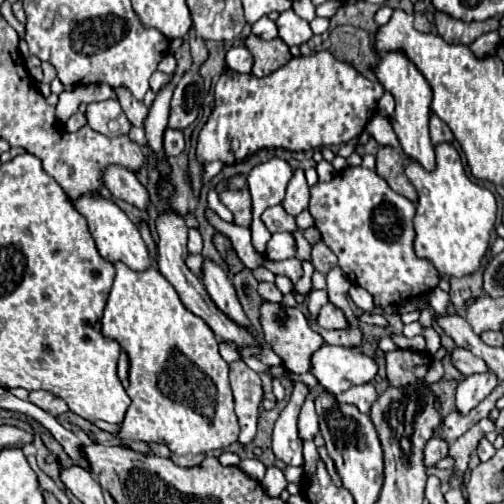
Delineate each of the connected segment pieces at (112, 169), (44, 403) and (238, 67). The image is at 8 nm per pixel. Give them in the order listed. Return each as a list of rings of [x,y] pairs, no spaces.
[[[108,166],[102,172],[102,180],[114,198],[122,198],[140,210],[144,210],[150,204],[146,188],[138,182],[132,170],[124,166]]]
[[[36,390],[36,392],[30,392],[30,398],[28,398],[32,404],[36,404],[36,406],[40,406],[40,408],[44,408],[48,414],[52,414],[52,416],[60,416],[60,414],[64,414],[64,412],[68,412],[68,406],[66,406],[66,402],[64,400],[60,400],[60,398],[56,398],[54,394],[50,394],[50,392],[46,392],[46,390]]]
[[[232,46],[228,50],[228,54],[226,54],[226,64],[234,72],[250,72],[252,64],[254,64],[254,58],[252,58],[252,54],[250,54],[248,48],[244,48],[244,46]]]

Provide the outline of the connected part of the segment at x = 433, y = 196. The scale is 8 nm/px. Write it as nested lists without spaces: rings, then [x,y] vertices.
[[[450,142],[436,144],[436,168],[424,170],[414,158],[406,164],[406,176],[418,192],[418,206],[414,218],[416,256],[434,262],[442,276],[466,276],[478,270],[482,256],[490,244],[494,220],[496,220],[496,198],[484,186],[474,184],[462,166],[458,150]]]

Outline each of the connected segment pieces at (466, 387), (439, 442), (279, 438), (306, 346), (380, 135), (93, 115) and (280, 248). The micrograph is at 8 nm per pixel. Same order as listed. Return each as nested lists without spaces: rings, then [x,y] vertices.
[[[482,372],[482,374],[472,374],[466,376],[456,390],[456,408],[458,412],[466,414],[470,412],[476,404],[480,404],[494,388],[498,386],[498,378],[494,372]]]
[[[442,438],[428,440],[428,444],[424,448],[424,464],[434,466],[444,456],[448,456],[448,442],[442,440]]]
[[[296,382],[294,392],[290,396],[290,402],[282,410],[282,414],[280,414],[280,418],[276,420],[276,426],[274,426],[274,436],[272,436],[274,456],[284,460],[288,466],[304,466],[302,440],[298,436],[296,418],[298,418],[300,406],[304,404],[304,400],[308,396],[310,396],[310,388],[304,382]]]
[[[264,302],[262,308],[262,330],[266,342],[274,348],[274,352],[284,360],[286,368],[296,372],[296,374],[306,374],[312,368],[312,354],[324,346],[324,340],[318,332],[314,332],[306,320],[306,316],[298,308],[288,308],[288,322],[280,322],[280,304],[274,302]]]
[[[376,114],[376,116],[368,122],[366,130],[372,134],[372,138],[374,138],[380,146],[392,146],[392,148],[400,150],[400,142],[398,142],[398,138],[396,138],[396,134],[394,134],[388,118]]]
[[[102,100],[102,102],[92,102],[86,108],[86,120],[88,126],[104,136],[120,136],[128,134],[132,124],[128,122],[126,114],[122,112],[118,100]]]
[[[276,232],[268,242],[268,258],[270,260],[286,260],[296,256],[296,240],[290,232]]]

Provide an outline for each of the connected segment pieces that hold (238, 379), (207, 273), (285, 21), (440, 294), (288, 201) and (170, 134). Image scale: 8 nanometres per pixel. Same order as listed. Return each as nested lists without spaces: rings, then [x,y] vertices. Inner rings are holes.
[[[244,360],[232,362],[229,365],[229,382],[234,392],[234,404],[236,404],[236,416],[240,422],[240,436],[238,442],[242,446],[248,446],[256,436],[256,424],[258,424],[258,406],[262,400],[262,388],[260,388],[260,376],[244,364]]]
[[[204,258],[204,262],[202,262],[202,282],[204,282],[204,288],[208,290],[210,298],[216,302],[216,306],[226,316],[236,320],[236,324],[244,324],[244,328],[250,328],[250,322],[248,322],[248,318],[242,310],[242,304],[238,302],[236,290],[232,286],[226,270],[218,262]]]
[[[294,10],[282,12],[280,18],[276,20],[276,24],[278,24],[278,30],[280,30],[280,38],[288,46],[300,46],[314,36],[310,24],[306,20],[302,20],[300,16],[296,16]]]
[[[434,288],[434,290],[428,294],[428,300],[430,300],[430,306],[432,306],[434,312],[446,314],[446,306],[448,306],[448,302],[450,302],[448,292],[444,292],[442,288]]]
[[[296,170],[290,184],[288,184],[282,206],[288,214],[298,216],[302,210],[308,208],[308,200],[310,200],[310,190],[308,190],[308,184],[304,178],[304,170]]]
[[[168,128],[164,132],[164,152],[168,156],[178,156],[184,150],[184,134]]]

